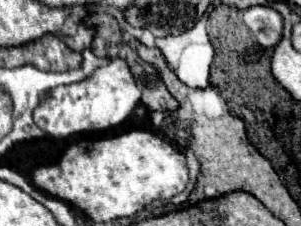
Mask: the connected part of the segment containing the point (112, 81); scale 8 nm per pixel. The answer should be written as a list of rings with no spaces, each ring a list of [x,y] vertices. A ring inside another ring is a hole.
[[[117,58],[111,60],[107,66],[97,68],[89,78],[81,82],[63,84],[47,92],[43,102],[35,108],[33,120],[41,130],[51,134],[53,138],[67,138],[79,132],[99,132],[119,126],[133,112],[139,100],[141,90],[135,84],[129,64]]]

